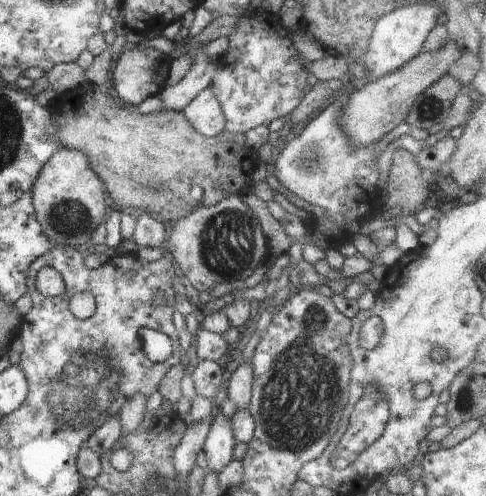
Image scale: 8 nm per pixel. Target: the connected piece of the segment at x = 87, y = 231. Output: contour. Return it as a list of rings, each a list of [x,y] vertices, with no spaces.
[[[61,147],[46,161],[34,186],[32,202],[42,232],[56,246],[82,249],[90,244],[95,229],[104,222],[110,203],[100,177],[80,150]]]

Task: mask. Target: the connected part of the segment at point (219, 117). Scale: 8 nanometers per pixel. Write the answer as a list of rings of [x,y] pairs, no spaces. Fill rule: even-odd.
[[[210,87],[197,94],[182,113],[202,136],[213,137],[225,129],[222,108]]]

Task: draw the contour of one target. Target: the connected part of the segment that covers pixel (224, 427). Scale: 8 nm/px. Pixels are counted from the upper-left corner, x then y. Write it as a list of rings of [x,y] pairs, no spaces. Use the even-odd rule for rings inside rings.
[[[216,408],[203,446],[209,471],[219,473],[224,466],[230,464],[235,444],[231,418]]]

